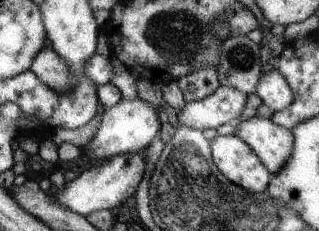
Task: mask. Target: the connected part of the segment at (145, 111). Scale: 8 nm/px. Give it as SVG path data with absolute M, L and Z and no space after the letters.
M125 98L111 107L106 107L101 116L101 122L97 126L97 132L83 148L83 152L90 158L105 160L113 155L128 153L129 151L140 151L149 146L151 141L159 132L161 121L157 115L157 108L147 101L137 98Z

